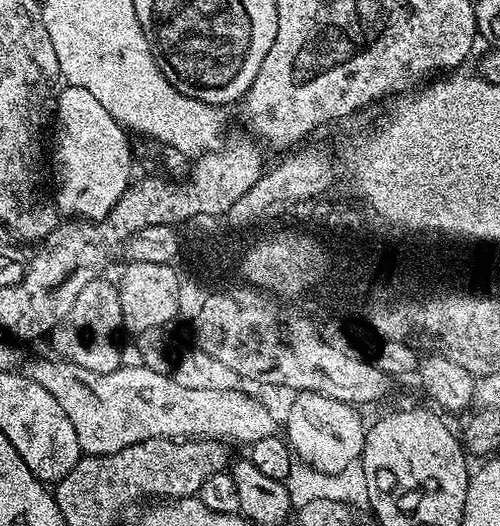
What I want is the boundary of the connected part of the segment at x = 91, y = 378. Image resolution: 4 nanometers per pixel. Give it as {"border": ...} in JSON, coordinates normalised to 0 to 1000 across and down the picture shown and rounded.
{"border":[[[50,683],[44,705],[52,719],[76,726],[84,741],[100,741],[100,749],[108,749],[116,772],[124,772],[132,785],[132,795],[140,795],[148,825],[156,825],[162,861],[178,867],[228,863],[236,856],[252,856],[252,848],[282,844],[294,835],[406,833],[426,840],[474,837],[482,848],[494,848],[516,840],[516,833],[532,833],[554,819],[542,779],[532,770],[518,768],[508,755],[480,745],[482,741],[380,741],[380,734],[356,734],[342,713],[286,696],[244,696],[220,711],[188,711],[180,703],[164,703],[164,696],[148,696],[138,684],[102,683]]]}

